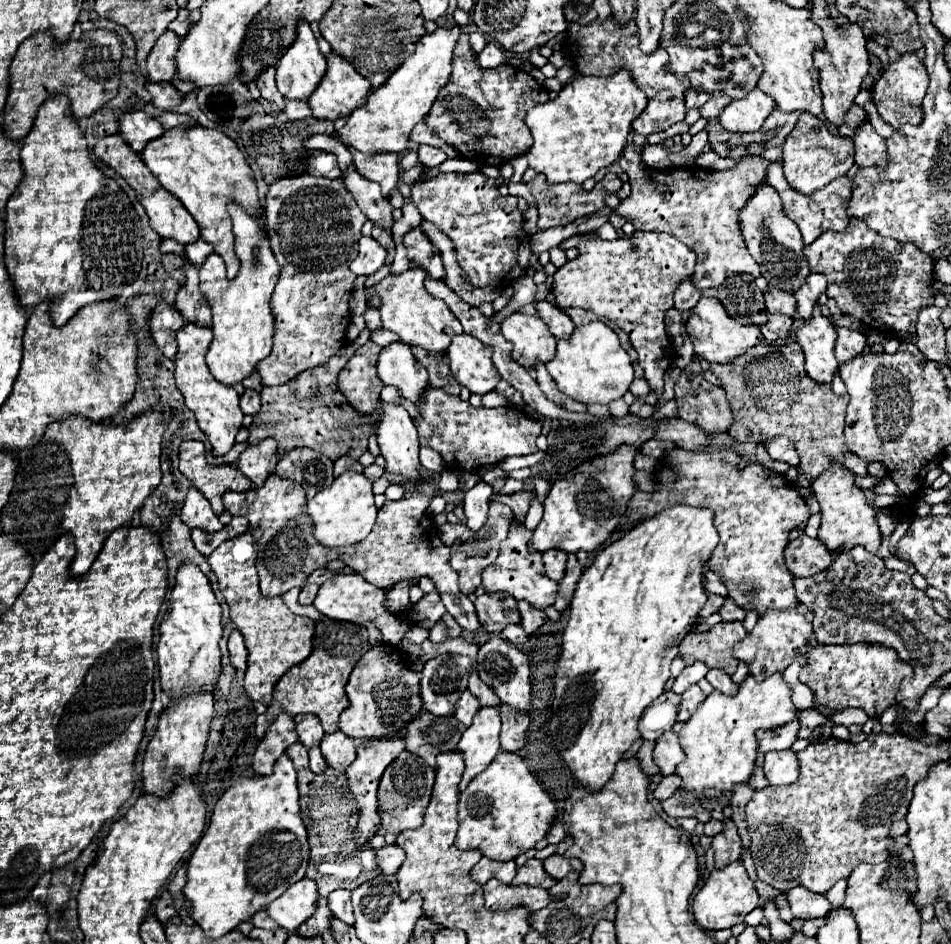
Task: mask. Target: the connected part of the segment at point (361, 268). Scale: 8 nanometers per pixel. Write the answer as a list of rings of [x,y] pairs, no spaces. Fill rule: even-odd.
[[[362,237],[358,243],[358,257],[350,263],[350,271],[354,275],[372,275],[374,271],[378,271],[384,261],[386,261],[386,251],[384,247],[374,241],[372,237]]]

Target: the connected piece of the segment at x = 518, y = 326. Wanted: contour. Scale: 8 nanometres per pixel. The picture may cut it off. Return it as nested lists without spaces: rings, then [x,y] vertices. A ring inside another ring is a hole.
[[[512,313],[510,317],[506,317],[502,323],[500,323],[500,329],[502,329],[502,335],[514,345],[512,349],[512,359],[524,367],[534,367],[536,361],[550,361],[554,351],[556,351],[556,337],[548,331],[548,325],[536,317],[536,315],[524,315],[524,313]]]

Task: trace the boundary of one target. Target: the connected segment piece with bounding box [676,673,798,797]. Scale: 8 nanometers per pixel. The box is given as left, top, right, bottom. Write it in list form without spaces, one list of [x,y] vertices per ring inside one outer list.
[[[782,673],[770,675],[764,681],[756,681],[752,675],[746,675],[746,679],[738,683],[736,695],[712,691],[680,733],[686,759],[676,767],[676,775],[682,777],[682,789],[702,797],[702,791],[708,787],[732,791],[734,783],[748,781],[756,761],[754,733],[758,729],[782,727],[796,717],[798,709],[794,707],[790,695],[792,689],[784,681]]]

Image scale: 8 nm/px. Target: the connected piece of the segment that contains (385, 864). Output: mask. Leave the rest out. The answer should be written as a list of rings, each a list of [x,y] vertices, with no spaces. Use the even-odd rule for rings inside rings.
[[[384,845],[376,849],[376,861],[384,875],[394,875],[404,861],[404,851],[398,845]]]

